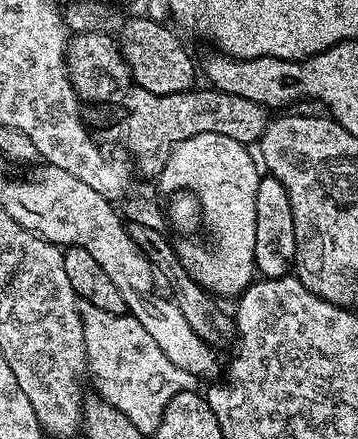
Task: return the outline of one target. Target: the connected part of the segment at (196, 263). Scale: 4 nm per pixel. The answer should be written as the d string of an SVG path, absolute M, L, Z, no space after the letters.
M197 134L193 138L185 138L172 150L157 177L160 193L189 191L199 199L201 224L204 229L207 227L211 244L179 242L175 244L175 253L192 278L199 281L208 292L220 297L238 297L257 276L257 186L261 168L253 152L251 157L251 152L248 145L225 134Z

